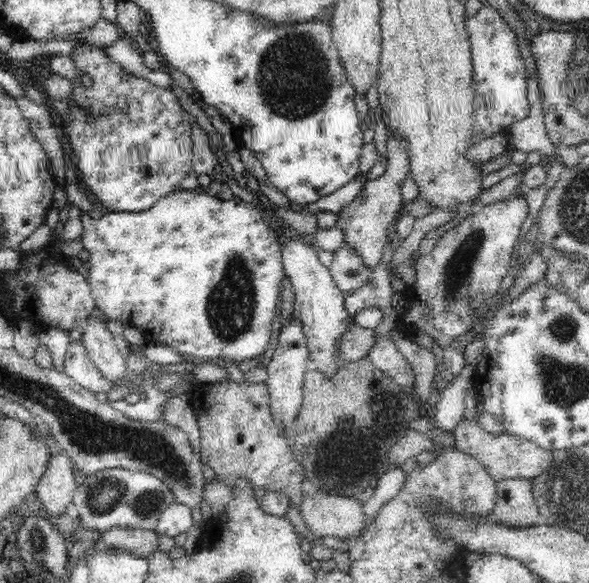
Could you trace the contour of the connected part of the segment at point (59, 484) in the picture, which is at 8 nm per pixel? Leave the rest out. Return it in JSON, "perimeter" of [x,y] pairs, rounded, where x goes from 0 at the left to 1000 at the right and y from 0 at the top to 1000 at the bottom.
{"perimeter":[[[102,772],[83,786],[76,811],[68,822],[66,842],[59,852],[71,863],[70,871],[80,885],[100,883],[109,889],[114,866],[124,859],[131,828],[121,789]]]}

